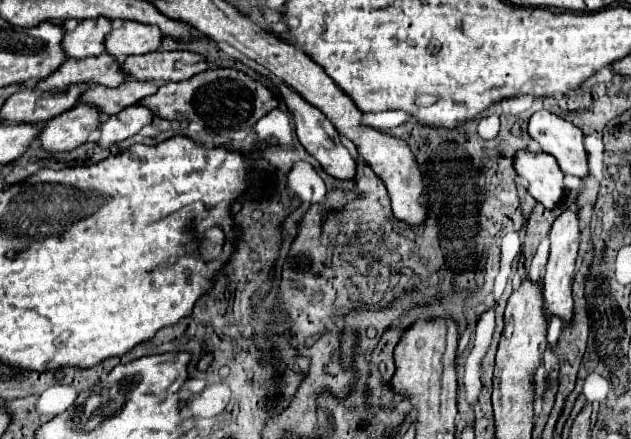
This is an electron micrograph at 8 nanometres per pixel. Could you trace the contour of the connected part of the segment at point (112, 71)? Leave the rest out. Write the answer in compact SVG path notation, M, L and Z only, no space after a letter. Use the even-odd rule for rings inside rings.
M100 54L96 58L84 58L84 60L72 60L68 58L58 70L54 70L44 80L38 80L34 84L36 90L66 90L68 86L118 86L126 74L120 72L118 60L110 54Z

